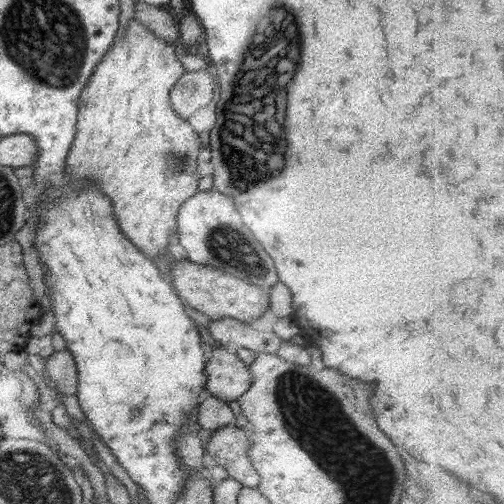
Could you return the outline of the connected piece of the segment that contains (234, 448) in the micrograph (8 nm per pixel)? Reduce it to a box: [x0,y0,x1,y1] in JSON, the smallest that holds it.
[206,424,261,488]

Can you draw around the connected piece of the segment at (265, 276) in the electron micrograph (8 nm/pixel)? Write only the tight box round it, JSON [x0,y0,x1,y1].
[177,190,278,288]

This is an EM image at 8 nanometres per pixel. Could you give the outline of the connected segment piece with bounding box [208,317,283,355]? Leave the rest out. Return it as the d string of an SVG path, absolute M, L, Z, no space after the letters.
M232 317L211 321L208 325L208 332L222 346L232 342L236 346L253 350L256 353L264 352L271 355L277 354L278 347L283 341L274 331L256 330L250 324Z

